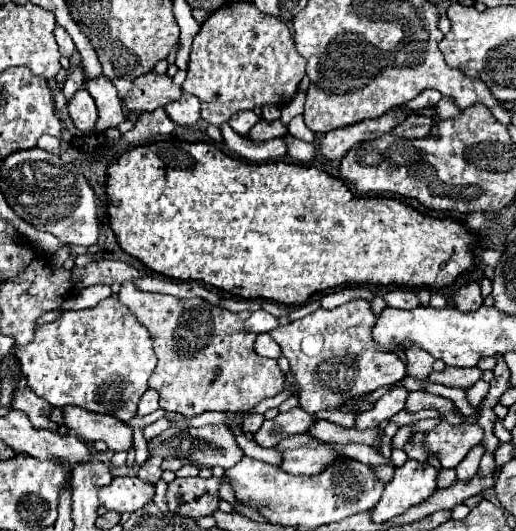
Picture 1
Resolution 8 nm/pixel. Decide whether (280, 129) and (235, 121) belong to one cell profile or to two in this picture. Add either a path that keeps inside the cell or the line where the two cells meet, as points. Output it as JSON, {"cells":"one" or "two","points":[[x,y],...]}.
{"cells":"two","points":[[247,136],[249,134],[249,131],[256,124],[258,124],[260,120],[262,120]]}

